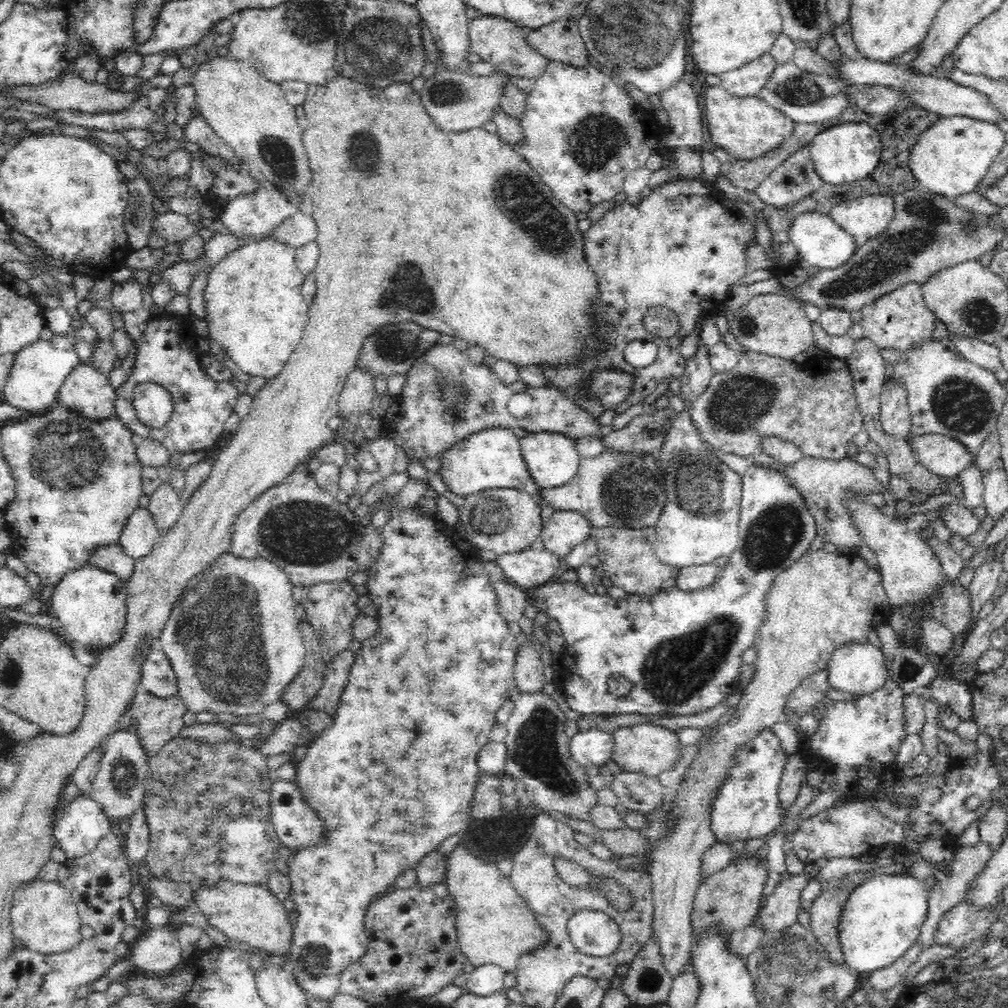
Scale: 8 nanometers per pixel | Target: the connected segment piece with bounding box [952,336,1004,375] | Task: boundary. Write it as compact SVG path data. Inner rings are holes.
M955 338L958 350L970 361L991 374L996 374L1004 368L1001 352L995 344L988 344L974 338Z

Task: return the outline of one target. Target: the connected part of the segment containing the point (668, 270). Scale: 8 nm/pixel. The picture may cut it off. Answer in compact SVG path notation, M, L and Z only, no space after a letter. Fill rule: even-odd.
M700 178L690 180L668 181L656 187L649 196L642 198L638 204L628 201L617 203L601 219L592 222L591 227L584 231L584 252L590 268L596 272L602 292L602 302L606 308L605 316L613 322L617 331L612 335L617 340L606 352L606 357L598 357L586 362L580 370L571 368L545 369L546 377L557 390L562 393L580 410L584 410L593 418L598 419L604 414L604 406L598 396L590 392L590 378L598 370L616 370L621 374L632 376L632 392L627 400L614 409L622 414L631 406L643 403L652 394L663 379L681 378L685 372L686 359L680 356L679 344L682 339L694 333L694 324L701 317L709 316L722 307L732 292L734 284L739 284L748 274L748 248L756 242L756 220L750 220L746 209L739 208L724 197L724 193ZM653 306L666 307L677 317L680 328L674 336L662 338L652 335L643 325L646 313ZM633 340L654 340L658 345L659 355L652 366L637 368L625 359L626 345Z

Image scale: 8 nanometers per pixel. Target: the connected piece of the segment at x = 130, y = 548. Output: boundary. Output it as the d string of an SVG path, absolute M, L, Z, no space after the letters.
M139 507L130 516L119 543L132 558L140 560L154 550L159 538L160 532L151 513Z

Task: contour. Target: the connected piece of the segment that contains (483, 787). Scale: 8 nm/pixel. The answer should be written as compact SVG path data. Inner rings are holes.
M481 774L472 801L472 819L483 819L502 813L502 775Z

